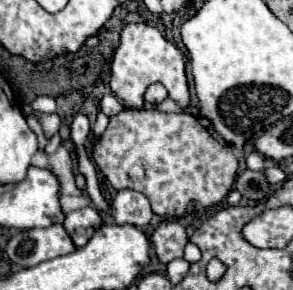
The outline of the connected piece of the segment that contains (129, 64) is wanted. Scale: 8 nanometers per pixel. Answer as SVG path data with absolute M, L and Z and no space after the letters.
M129 23L121 31L121 43L111 61L111 91L125 107L143 107L143 95L149 85L163 83L169 97L179 105L189 105L189 89L185 77L185 55L169 43L155 27L147 23Z

